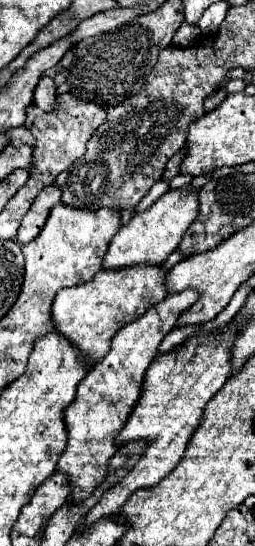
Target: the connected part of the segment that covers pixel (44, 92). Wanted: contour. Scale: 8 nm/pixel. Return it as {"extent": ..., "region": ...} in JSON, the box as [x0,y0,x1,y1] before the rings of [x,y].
{"extent":[35,77,57,111],"region":[[[43,77],[35,89],[35,101],[39,109],[43,111],[55,111],[57,109],[57,85],[51,77]]]}

